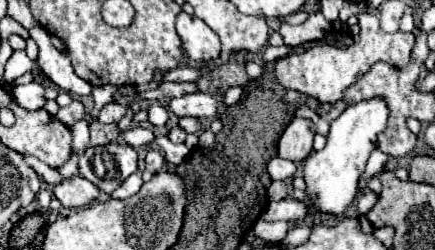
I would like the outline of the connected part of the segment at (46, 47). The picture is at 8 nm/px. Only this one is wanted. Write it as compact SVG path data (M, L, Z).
M34 27L30 29L30 37L38 43L40 53L38 53L38 65L40 69L46 73L46 77L50 77L60 89L70 91L74 95L86 97L92 93L92 85L86 83L84 79L80 79L70 63L70 57L66 51L56 49L50 41L50 35L46 29L42 27Z

